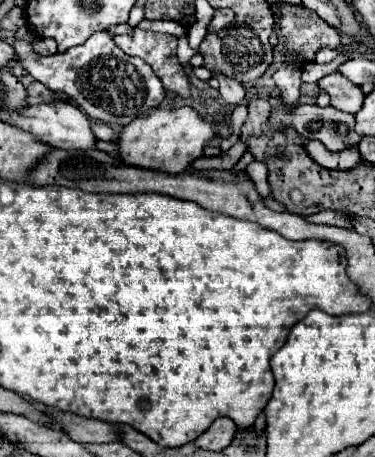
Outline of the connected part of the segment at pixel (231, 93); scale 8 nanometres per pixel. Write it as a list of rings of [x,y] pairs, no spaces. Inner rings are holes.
[[[216,74],[214,78],[220,82],[220,94],[222,94],[222,98],[224,98],[226,104],[238,106],[238,104],[244,102],[244,98],[246,98],[246,90],[244,90],[244,86],[242,86],[240,82],[230,80],[230,78],[224,76],[224,74]]]

